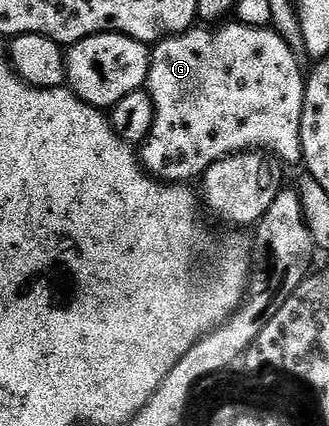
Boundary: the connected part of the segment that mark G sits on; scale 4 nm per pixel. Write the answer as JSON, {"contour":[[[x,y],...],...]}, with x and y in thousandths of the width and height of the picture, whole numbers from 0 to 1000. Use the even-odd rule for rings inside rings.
{"contour":[[[699,49],[699,61],[672,61],[663,70],[599,70],[578,66],[550,80],[520,80],[489,92],[462,110],[453,141],[453,190],[447,209],[465,237],[465,298],[450,324],[422,352],[422,378],[462,415],[517,432],[574,432],[584,418],[608,420],[623,401],[641,394],[669,371],[693,371],[702,362],[736,357],[802,357],[839,366],[857,383],[918,378],[915,369],[915,275],[921,272],[921,235],[927,232],[930,176],[915,174],[918,148],[903,146],[884,113],[827,66],[802,61],[736,61],[729,52]]]}

